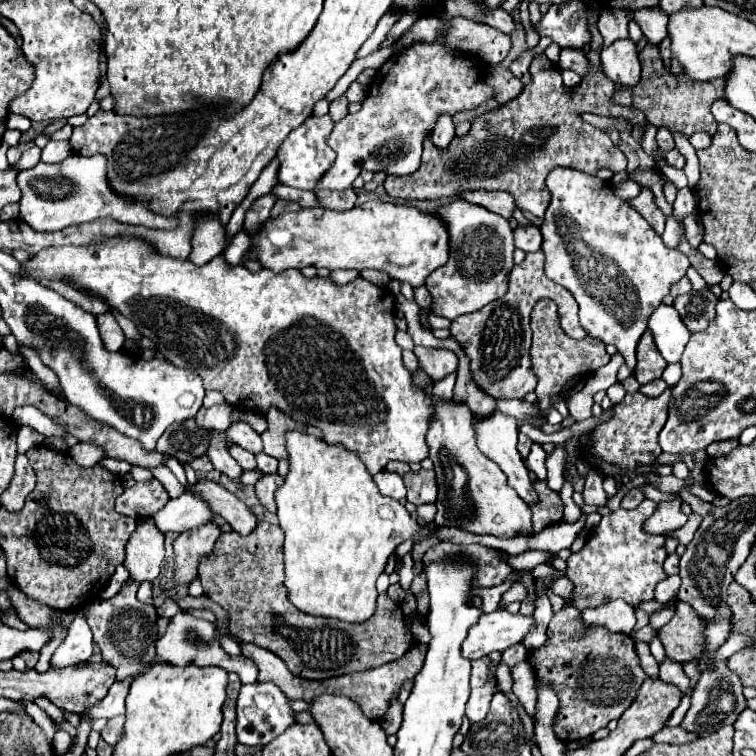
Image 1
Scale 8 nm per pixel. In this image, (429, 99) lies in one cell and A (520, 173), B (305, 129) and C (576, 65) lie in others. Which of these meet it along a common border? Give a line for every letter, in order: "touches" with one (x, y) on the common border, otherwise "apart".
A: touches (420, 160)
B: touches (332, 149)
C: apart

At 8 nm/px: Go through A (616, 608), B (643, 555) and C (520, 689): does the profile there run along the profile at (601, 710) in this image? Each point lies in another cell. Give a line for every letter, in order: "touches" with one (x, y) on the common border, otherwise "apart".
A: touches (603, 626)
B: touches (574, 606)
C: touches (531, 666)

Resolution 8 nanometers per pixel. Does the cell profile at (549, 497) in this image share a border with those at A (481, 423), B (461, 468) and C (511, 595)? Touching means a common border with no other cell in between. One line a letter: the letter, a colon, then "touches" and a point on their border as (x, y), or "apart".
A: touches (536, 494)
B: touches (531, 519)
C: apart

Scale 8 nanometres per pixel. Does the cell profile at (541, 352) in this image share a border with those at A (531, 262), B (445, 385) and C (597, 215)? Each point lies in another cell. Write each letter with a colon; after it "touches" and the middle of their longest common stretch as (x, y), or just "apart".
A: touches (531, 334)
B: apart
C: touches (596, 338)

